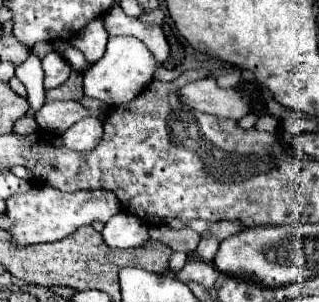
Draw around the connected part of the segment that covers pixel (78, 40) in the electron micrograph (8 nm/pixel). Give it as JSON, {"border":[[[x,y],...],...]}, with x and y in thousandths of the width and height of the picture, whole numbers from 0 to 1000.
{"border":[[[298,63],[298,70],[273,76],[273,83],[260,89],[260,109],[241,109],[241,116],[223,129],[223,142],[229,142],[229,156],[241,156],[241,162],[266,182],[273,209],[292,215],[292,209],[310,202],[310,189],[329,175],[335,123],[342,123],[342,109],[335,109],[323,70],[317,70],[317,63]]]}

